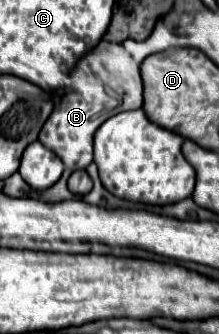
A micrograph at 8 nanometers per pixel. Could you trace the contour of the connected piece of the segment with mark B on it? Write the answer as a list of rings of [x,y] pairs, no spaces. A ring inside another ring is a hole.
[[[101,41],[97,43],[97,49],[85,53],[85,57],[77,61],[75,69],[71,71],[71,87],[72,90],[64,91],[67,93],[49,115],[49,121],[45,121],[39,141],[51,149],[67,169],[77,171],[85,169],[93,161],[93,133],[97,127],[121,111],[139,109],[143,105],[143,85],[139,65],[131,59],[123,45]],[[107,87],[115,95],[109,95]],[[68,92],[73,97],[67,97]]]

